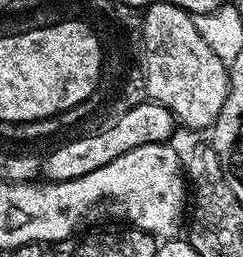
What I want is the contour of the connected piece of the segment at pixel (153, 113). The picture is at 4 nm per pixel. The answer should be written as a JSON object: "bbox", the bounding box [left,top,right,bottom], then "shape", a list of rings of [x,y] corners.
{"bbox":[42,101,177,183],"shape":[[[154,101],[139,103],[110,121],[112,123],[104,131],[95,131],[92,135],[83,135],[80,139],[71,139],[68,143],[61,144],[48,159],[42,160],[42,174],[52,183],[64,183],[73,181],[73,177],[85,177],[85,173],[93,173],[93,169],[109,165],[109,161],[121,157],[121,153],[129,153],[129,149],[137,149],[137,145],[168,142],[175,127],[177,128],[177,120],[170,109]]]}

